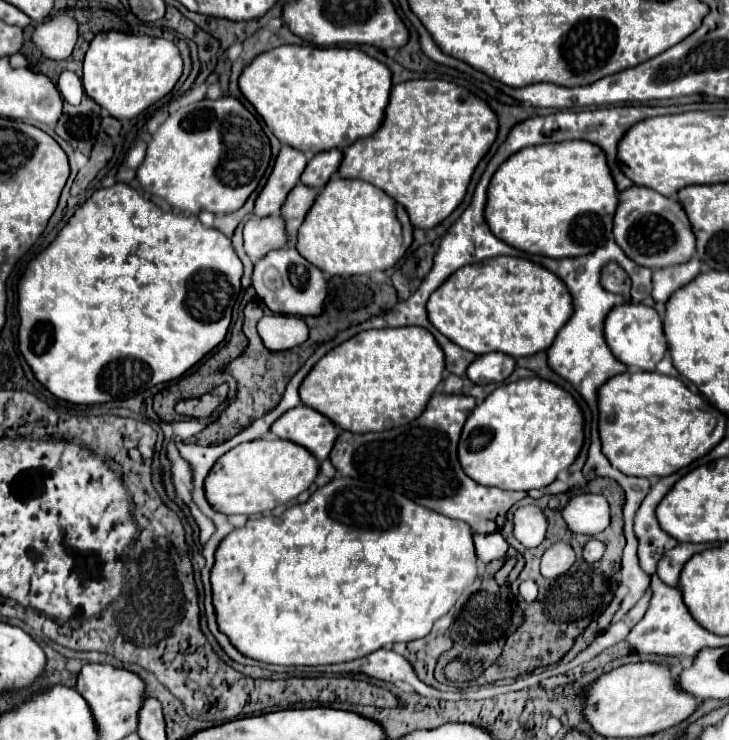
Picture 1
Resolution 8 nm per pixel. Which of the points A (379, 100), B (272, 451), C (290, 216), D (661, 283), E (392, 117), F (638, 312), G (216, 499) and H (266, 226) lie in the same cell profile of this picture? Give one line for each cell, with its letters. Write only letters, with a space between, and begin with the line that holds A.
A
B G
C
D
E
F
H

